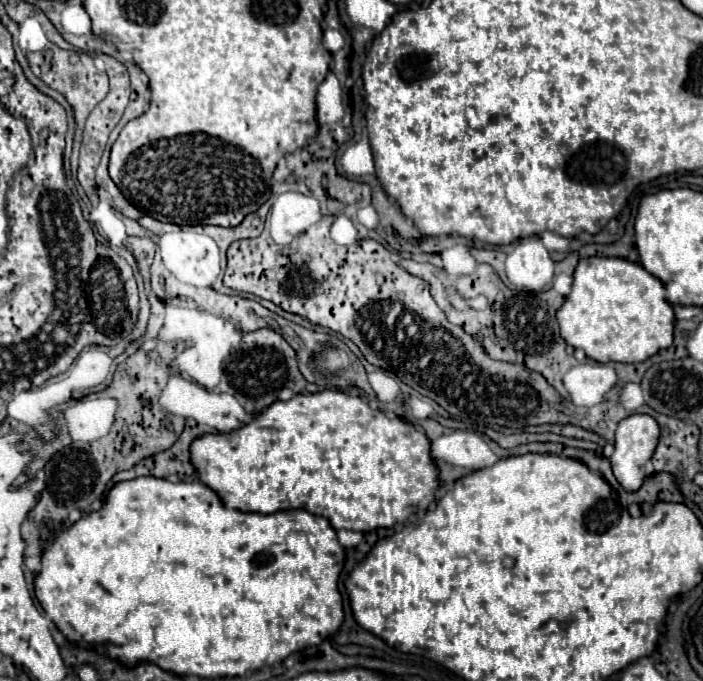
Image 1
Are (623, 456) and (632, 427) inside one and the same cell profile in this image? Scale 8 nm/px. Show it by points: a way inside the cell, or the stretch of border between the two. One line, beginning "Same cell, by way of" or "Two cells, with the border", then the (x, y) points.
Same cell, by way of (620, 439)

